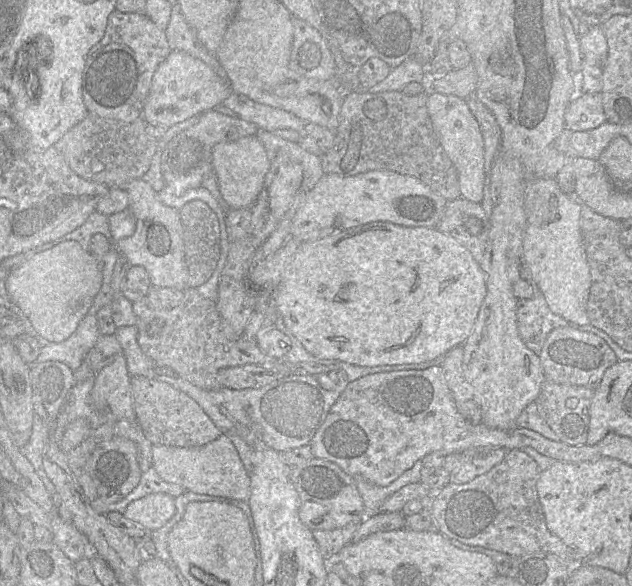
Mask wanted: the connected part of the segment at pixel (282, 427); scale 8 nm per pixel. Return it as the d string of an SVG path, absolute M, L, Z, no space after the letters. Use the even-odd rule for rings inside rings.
M289 337L291 349L283 360L289 365L301 367L307 374L285 376L257 389L236 390L221 386L216 390L205 390L179 377L170 368L156 367L156 373L171 376L171 382L180 387L177 389L194 399L214 424L230 438L249 471L252 468L255 442L260 443L261 440L265 446L278 452L311 445L331 408L350 382L374 373L404 370L404 365L399 364L364 367L337 360L321 360L310 354L296 337ZM322 373L329 373L330 378L338 383L334 390L328 391L321 387L317 375Z

